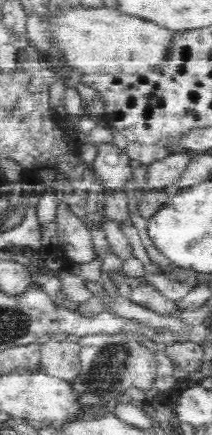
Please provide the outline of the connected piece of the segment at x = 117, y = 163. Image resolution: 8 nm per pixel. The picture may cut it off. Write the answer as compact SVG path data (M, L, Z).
M100 145L93 163L93 170L102 180L105 190L112 195L124 192L128 180L132 180L131 158L116 146Z

